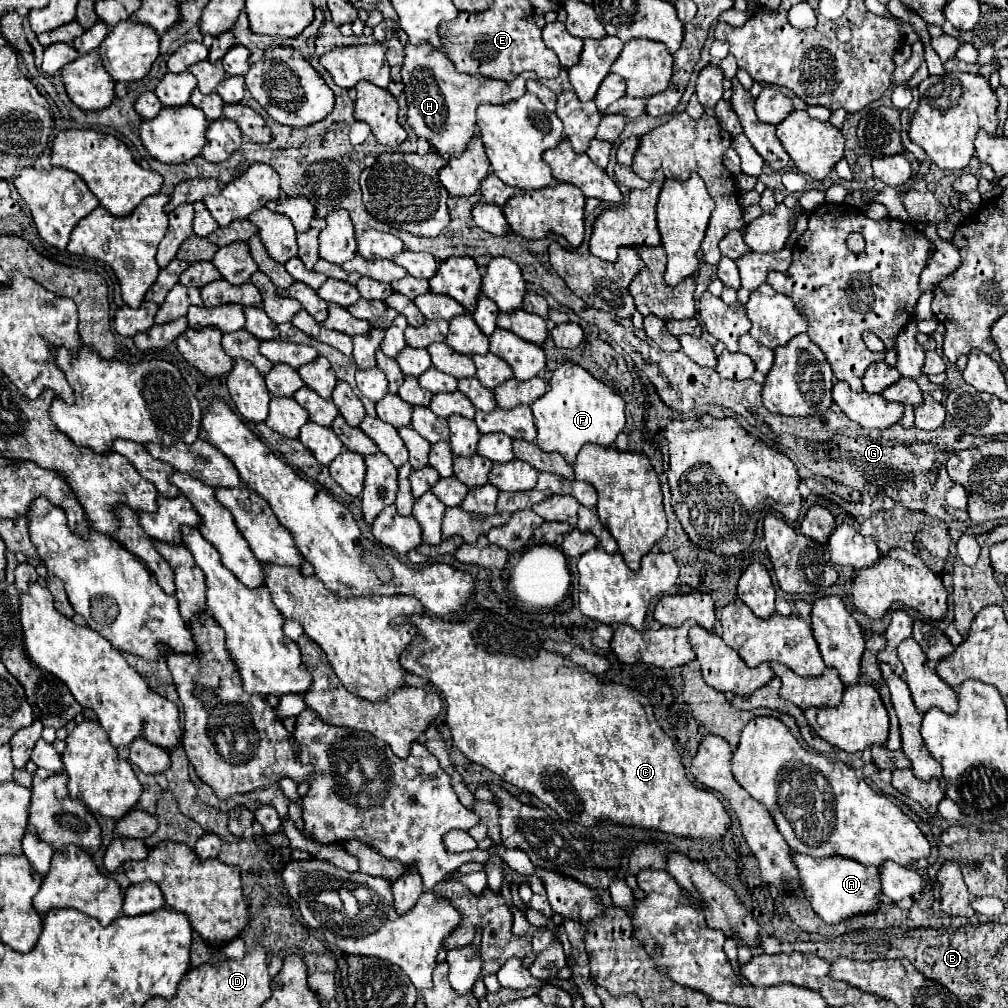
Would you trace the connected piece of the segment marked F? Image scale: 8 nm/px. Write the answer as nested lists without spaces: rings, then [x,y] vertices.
[[[565,362],[553,372],[549,390],[531,404],[531,410],[537,426],[537,446],[545,452],[559,452],[571,466],[585,444],[595,442],[611,446],[617,434],[625,428],[623,398],[601,380],[595,380],[587,370],[571,362]]]

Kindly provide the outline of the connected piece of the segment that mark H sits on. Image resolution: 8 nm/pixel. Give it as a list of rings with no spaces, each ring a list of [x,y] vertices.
[[[429,44],[405,46],[405,62],[403,62],[403,84],[405,96],[409,104],[407,122],[415,130],[419,138],[431,142],[437,154],[441,156],[461,156],[469,144],[469,140],[477,134],[475,110],[479,104],[509,104],[523,96],[525,80],[529,74],[517,76],[515,82],[501,82],[501,80],[487,80],[483,76],[461,74],[453,66],[453,62],[443,54],[435,52]]]

